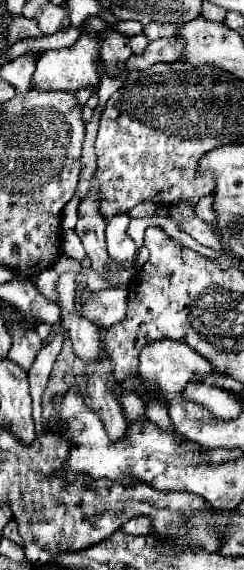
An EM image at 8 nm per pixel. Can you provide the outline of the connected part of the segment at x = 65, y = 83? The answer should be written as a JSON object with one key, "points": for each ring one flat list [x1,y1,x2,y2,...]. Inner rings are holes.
{"points":[[83,31,79,41,73,47,59,49,59,51,47,51,39,57,37,69,31,79,31,89,35,91,75,91,75,85,97,87,99,85,99,73,95,67,97,57,99,57,99,37]]}

